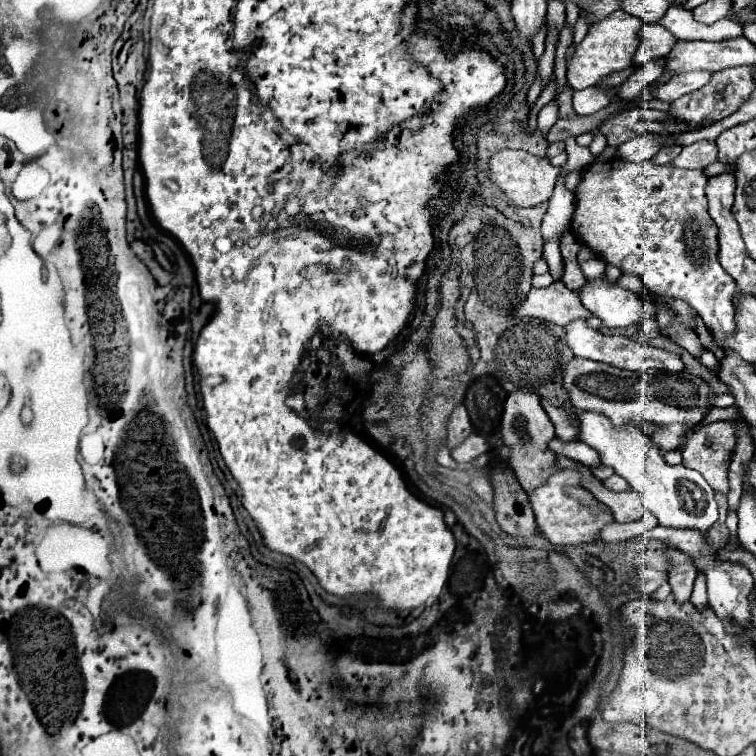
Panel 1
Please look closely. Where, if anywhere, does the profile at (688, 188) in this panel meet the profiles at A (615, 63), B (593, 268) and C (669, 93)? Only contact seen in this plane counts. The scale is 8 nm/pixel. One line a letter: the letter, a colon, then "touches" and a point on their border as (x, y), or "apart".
A: apart
B: touches (601, 258)
C: apart

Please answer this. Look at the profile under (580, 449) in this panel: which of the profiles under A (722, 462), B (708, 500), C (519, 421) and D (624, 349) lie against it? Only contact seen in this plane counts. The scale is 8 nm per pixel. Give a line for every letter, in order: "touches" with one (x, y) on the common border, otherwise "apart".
A: apart
B: touches (590, 447)
C: touches (549, 447)
D: apart

